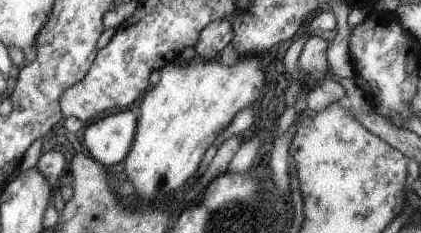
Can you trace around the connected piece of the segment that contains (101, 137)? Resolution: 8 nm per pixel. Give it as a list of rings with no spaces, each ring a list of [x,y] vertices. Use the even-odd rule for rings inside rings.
[[[119,111],[89,124],[83,150],[107,168],[127,157],[135,143],[139,117],[134,111]]]

